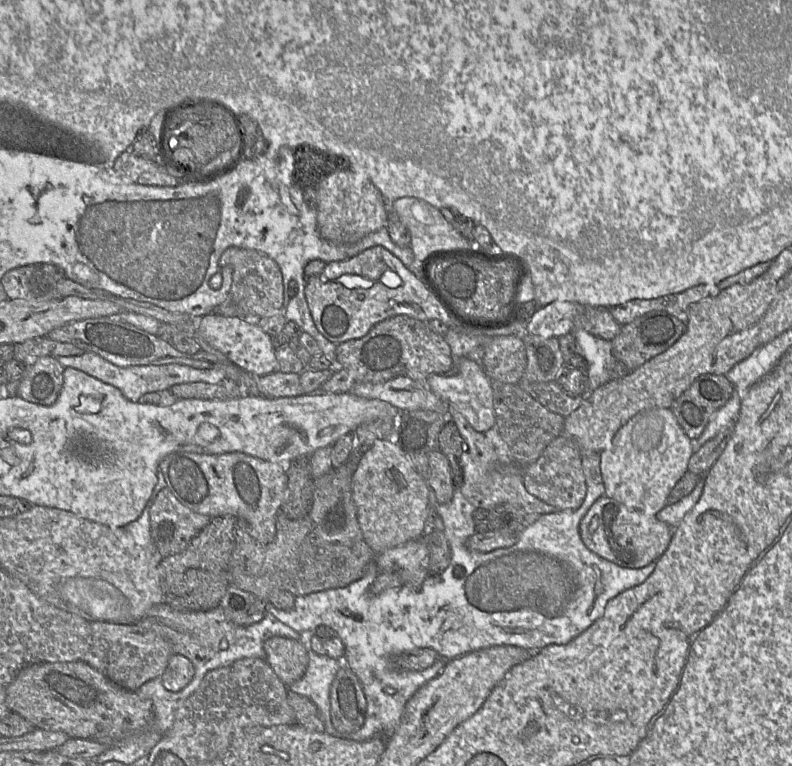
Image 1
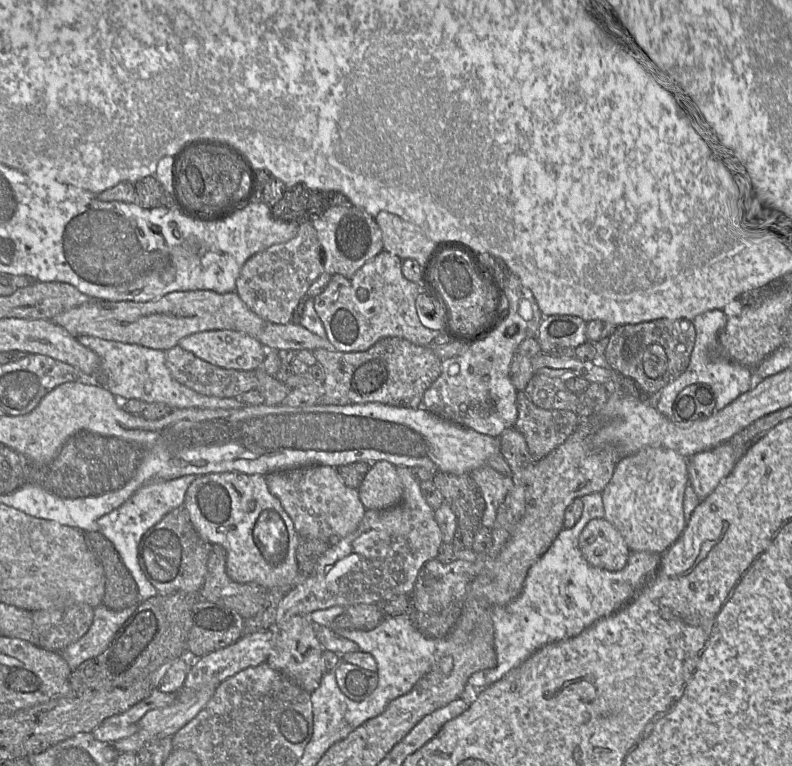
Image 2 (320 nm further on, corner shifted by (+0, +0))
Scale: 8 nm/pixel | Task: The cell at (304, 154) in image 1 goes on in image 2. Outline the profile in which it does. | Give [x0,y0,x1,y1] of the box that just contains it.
[271,185,352,225]

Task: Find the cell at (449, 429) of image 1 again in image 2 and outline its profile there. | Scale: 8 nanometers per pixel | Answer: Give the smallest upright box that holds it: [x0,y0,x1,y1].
[432,472,484,531]

